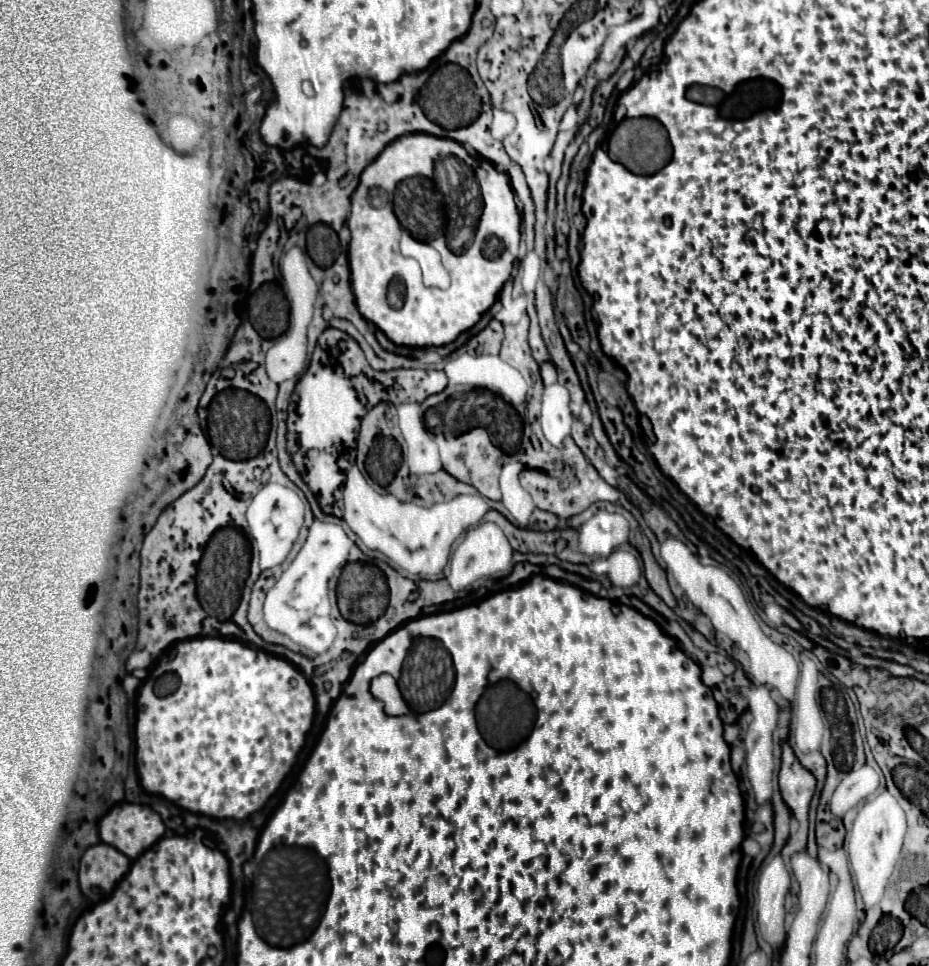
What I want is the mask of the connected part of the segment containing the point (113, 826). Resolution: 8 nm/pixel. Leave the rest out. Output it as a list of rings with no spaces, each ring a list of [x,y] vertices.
[[[120,802],[100,822],[102,842],[118,848],[128,858],[138,858],[164,836],[162,818],[148,806]]]

